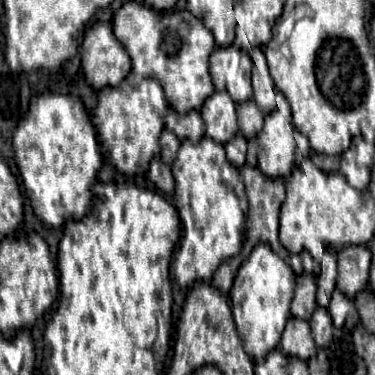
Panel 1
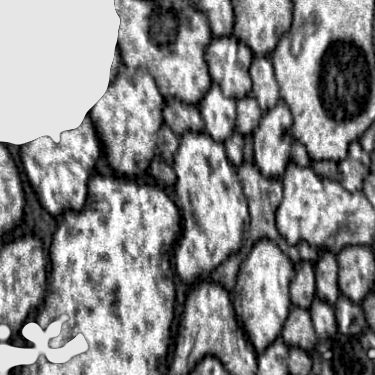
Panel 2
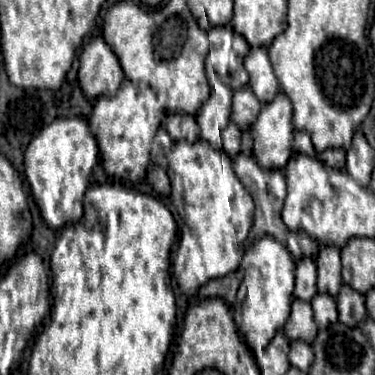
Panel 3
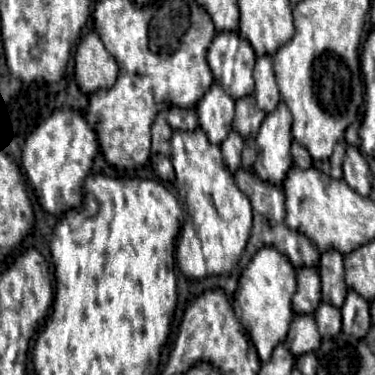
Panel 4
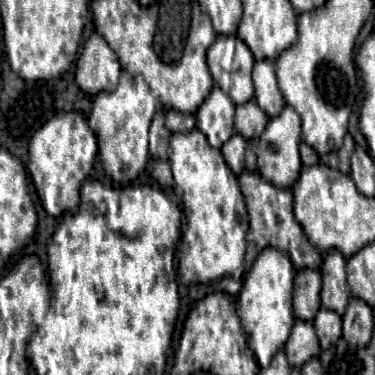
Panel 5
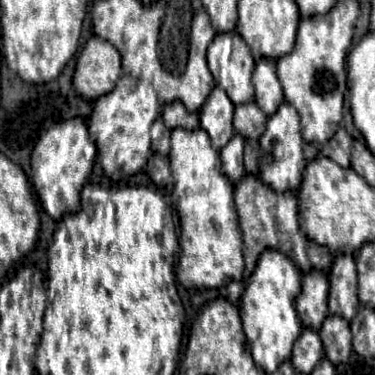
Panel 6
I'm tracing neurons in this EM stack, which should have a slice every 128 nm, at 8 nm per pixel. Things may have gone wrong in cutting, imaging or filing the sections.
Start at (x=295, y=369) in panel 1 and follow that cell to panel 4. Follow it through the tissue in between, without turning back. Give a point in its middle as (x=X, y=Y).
(x=307, y=364)

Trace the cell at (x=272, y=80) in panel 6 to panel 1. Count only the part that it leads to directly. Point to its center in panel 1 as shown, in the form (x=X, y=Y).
(x=266, y=99)

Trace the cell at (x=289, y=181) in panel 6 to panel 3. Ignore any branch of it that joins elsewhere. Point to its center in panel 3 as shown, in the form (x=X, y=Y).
(x=273, y=133)

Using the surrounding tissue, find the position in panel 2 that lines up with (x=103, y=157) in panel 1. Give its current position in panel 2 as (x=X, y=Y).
(x=103, y=148)

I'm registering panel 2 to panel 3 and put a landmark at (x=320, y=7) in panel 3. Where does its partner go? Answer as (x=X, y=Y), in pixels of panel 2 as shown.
(x=324, y=16)

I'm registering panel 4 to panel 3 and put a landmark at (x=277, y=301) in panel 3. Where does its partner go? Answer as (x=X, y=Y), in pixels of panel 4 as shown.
(x=278, y=309)

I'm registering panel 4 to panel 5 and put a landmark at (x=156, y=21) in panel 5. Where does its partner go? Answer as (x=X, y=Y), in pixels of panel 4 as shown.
(x=152, y=22)

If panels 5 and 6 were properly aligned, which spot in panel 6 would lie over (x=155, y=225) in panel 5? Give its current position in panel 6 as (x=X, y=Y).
(x=148, y=227)

